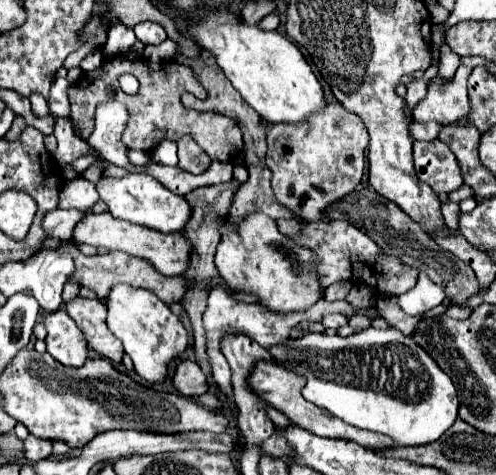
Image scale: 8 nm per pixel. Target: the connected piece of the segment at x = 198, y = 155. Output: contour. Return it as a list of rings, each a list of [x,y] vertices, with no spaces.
[[[181,138],[177,142],[179,146],[179,168],[191,174],[201,174],[203,170],[209,168],[211,160],[209,156],[193,142],[193,138]]]

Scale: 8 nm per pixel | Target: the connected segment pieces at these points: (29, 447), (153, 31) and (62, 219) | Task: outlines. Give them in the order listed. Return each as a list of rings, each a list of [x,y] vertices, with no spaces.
[[[29,436],[25,440],[25,456],[27,458],[49,458],[51,456],[51,442],[43,438]]]
[[[139,22],[135,26],[135,34],[137,34],[139,42],[143,42],[143,44],[159,44],[167,38],[165,28],[157,22]]]
[[[51,210],[49,214],[45,214],[45,218],[41,220],[41,226],[45,230],[45,234],[49,234],[49,238],[57,238],[57,240],[69,240],[73,226],[81,220],[83,212],[77,210]]]

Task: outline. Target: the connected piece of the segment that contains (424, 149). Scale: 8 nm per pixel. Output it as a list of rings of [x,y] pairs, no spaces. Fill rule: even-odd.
[[[441,140],[413,142],[415,172],[435,194],[449,194],[463,186],[463,174],[455,154]]]

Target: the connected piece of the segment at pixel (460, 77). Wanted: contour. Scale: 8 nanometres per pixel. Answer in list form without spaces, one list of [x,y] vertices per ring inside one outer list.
[[[459,66],[451,80],[443,80],[435,76],[429,80],[427,96],[413,108],[415,122],[429,122],[439,120],[443,124],[457,122],[469,112],[469,96],[467,78],[471,68]]]

